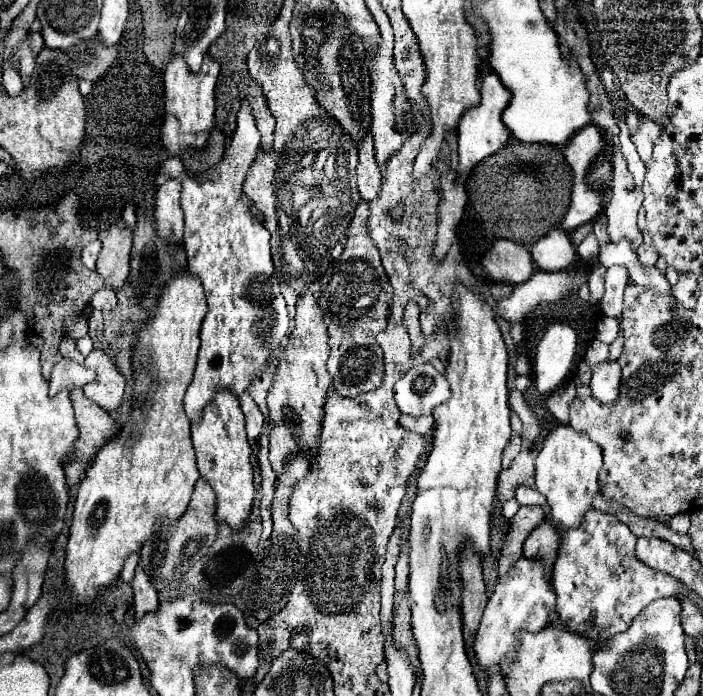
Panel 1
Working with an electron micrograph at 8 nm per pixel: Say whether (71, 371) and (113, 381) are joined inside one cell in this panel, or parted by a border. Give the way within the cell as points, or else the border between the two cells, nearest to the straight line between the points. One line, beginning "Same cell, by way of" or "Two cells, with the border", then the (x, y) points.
Two cells, with the border (83, 363), (84, 366), (94, 369), (97, 374), (96, 379), (92, 383), (86, 384), (83, 387)

